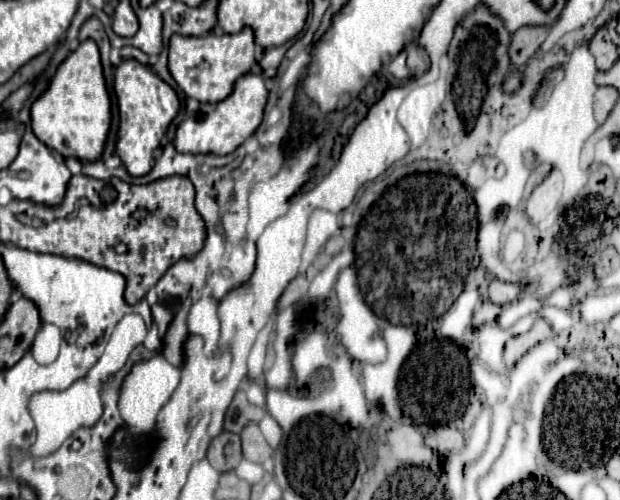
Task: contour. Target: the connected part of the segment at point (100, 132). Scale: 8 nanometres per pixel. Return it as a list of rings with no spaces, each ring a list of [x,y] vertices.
[[[88,38],[56,68],[48,88],[34,100],[30,108],[32,132],[62,156],[98,160],[110,130],[110,120],[110,96],[98,62],[98,46]]]

